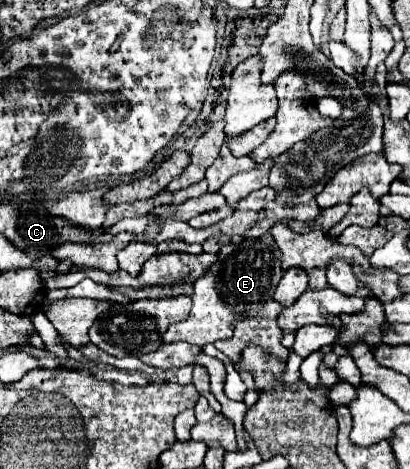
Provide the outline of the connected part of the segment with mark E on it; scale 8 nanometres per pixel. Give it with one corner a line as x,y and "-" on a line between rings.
269,233
257,239
245,239
239,245
223,245
217,253
217,261
193,283
193,307
185,321
171,325
161,337
163,343
187,341
203,347
217,339
229,339
235,323
259,313
263,301
273,297
273,291
283,275
279,251

